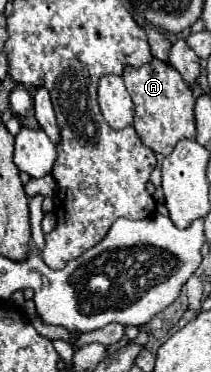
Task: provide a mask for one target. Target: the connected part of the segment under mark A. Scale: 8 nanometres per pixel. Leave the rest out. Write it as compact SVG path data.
M153 57L147 65L135 69L133 65L125 65L123 83L135 103L135 119L133 127L139 133L143 145L159 155L169 155L175 143L183 137L195 137L195 97L191 89L185 85L181 75L165 61Z

